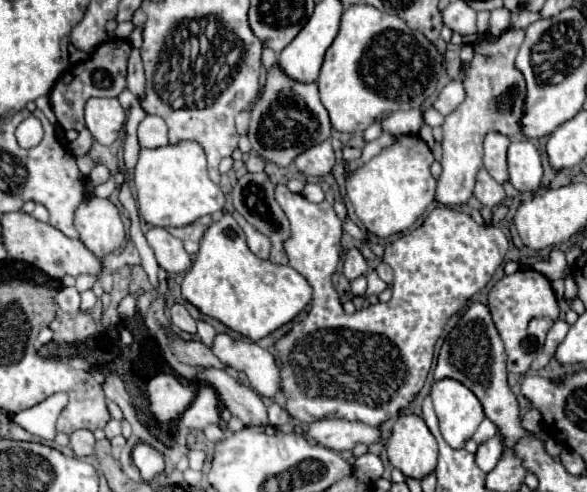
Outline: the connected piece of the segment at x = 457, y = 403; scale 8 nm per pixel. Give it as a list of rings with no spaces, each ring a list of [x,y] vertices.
[[[451,378],[435,382],[431,398],[445,442],[451,448],[463,448],[485,418],[481,402],[467,386]]]

